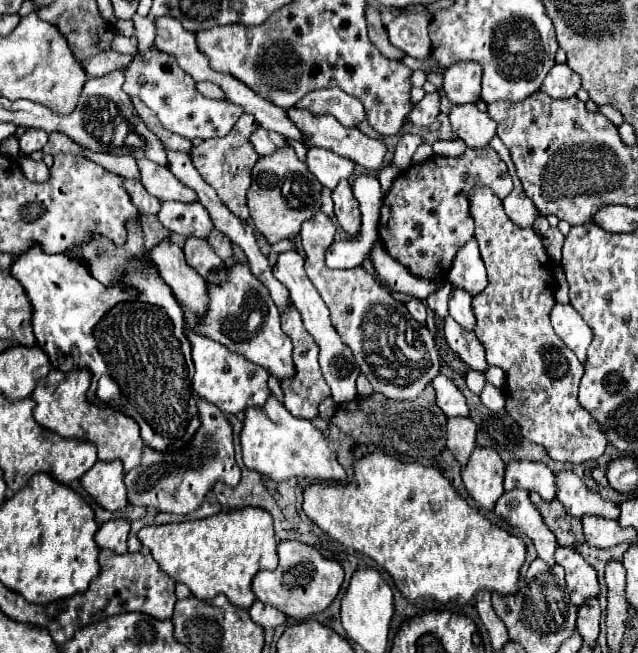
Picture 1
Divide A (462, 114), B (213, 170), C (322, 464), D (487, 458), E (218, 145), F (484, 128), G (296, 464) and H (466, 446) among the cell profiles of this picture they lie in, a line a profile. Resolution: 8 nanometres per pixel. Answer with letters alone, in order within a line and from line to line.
A F
B E
C G
D
H

